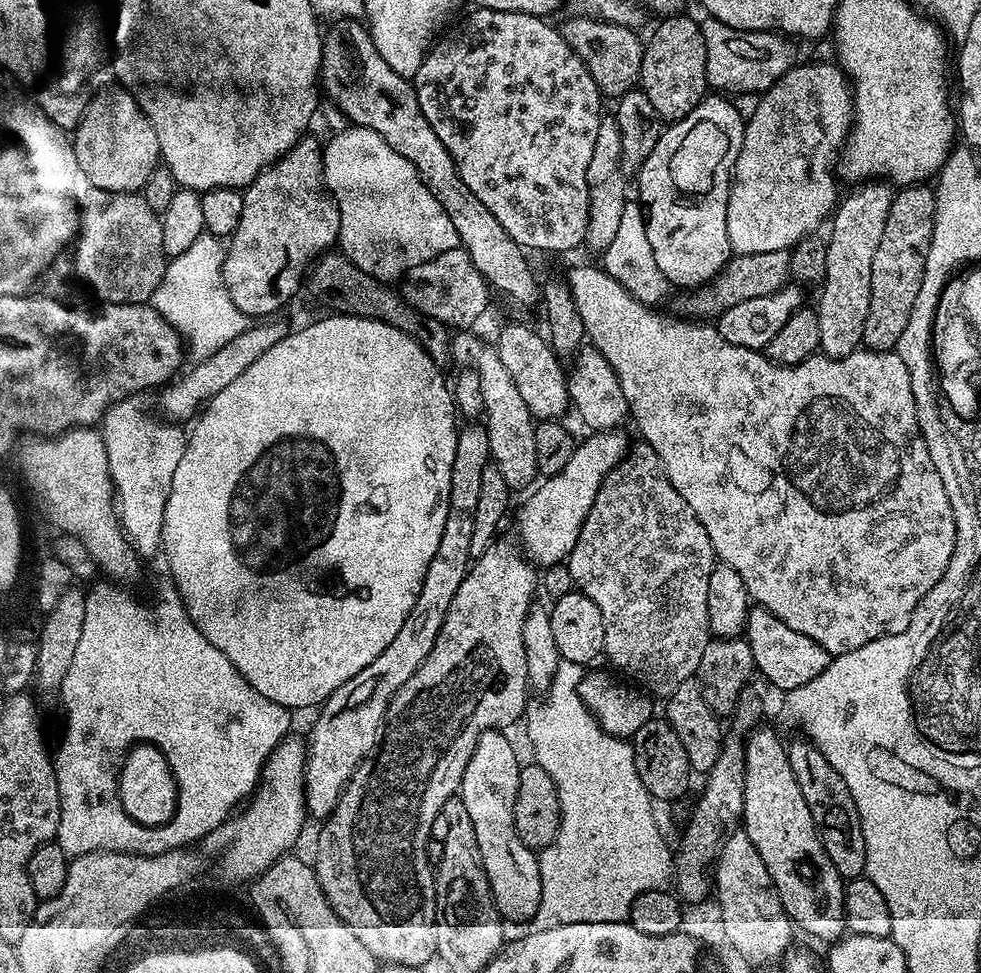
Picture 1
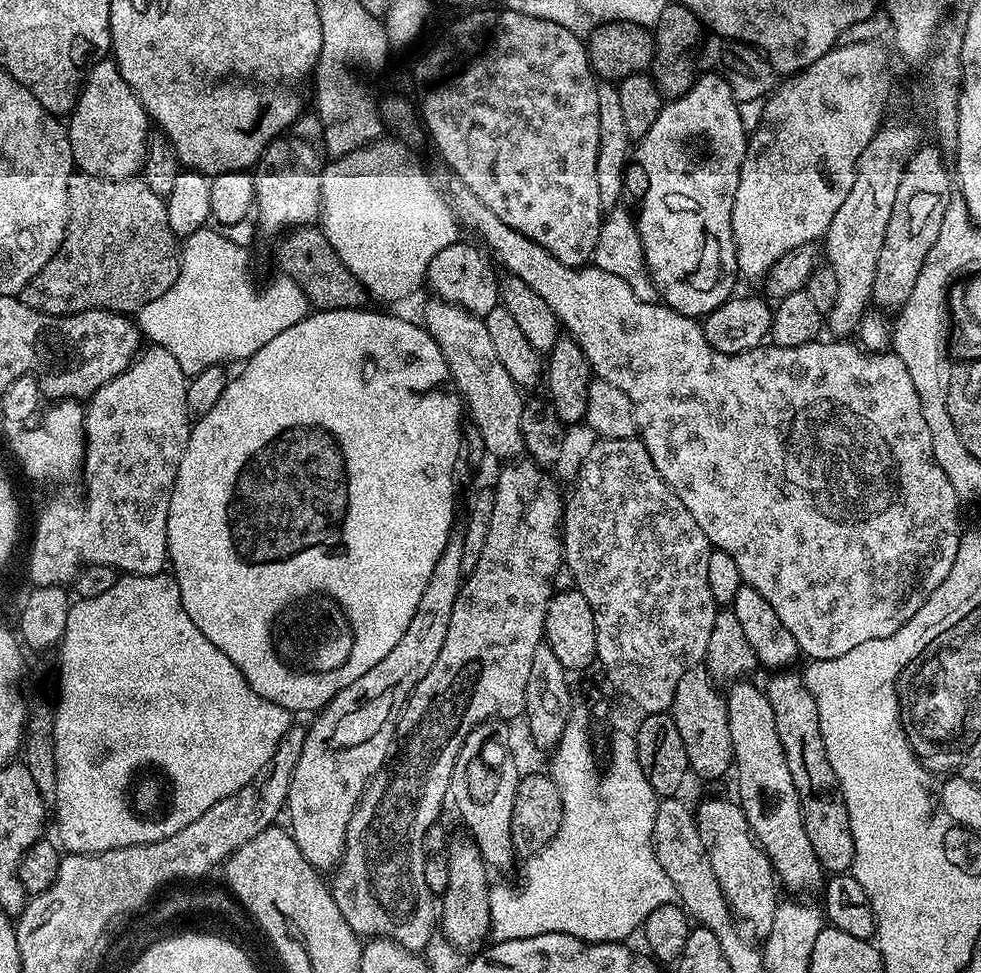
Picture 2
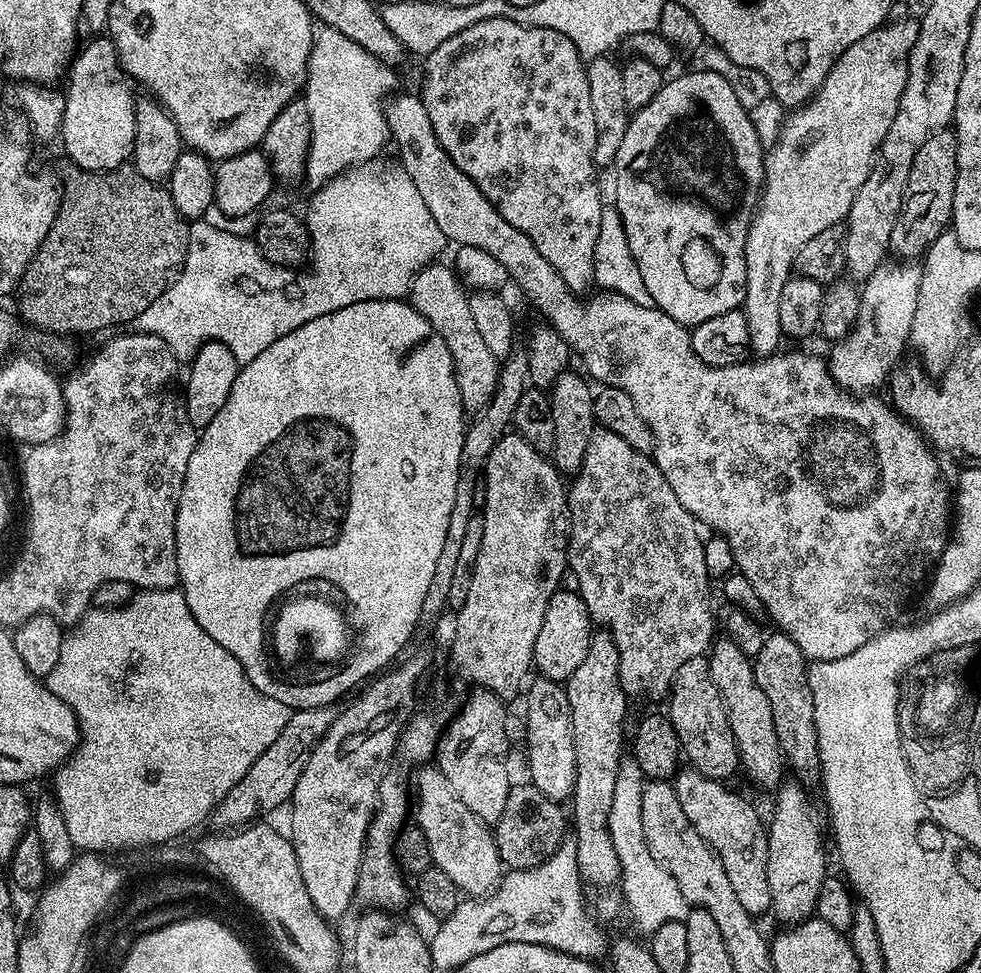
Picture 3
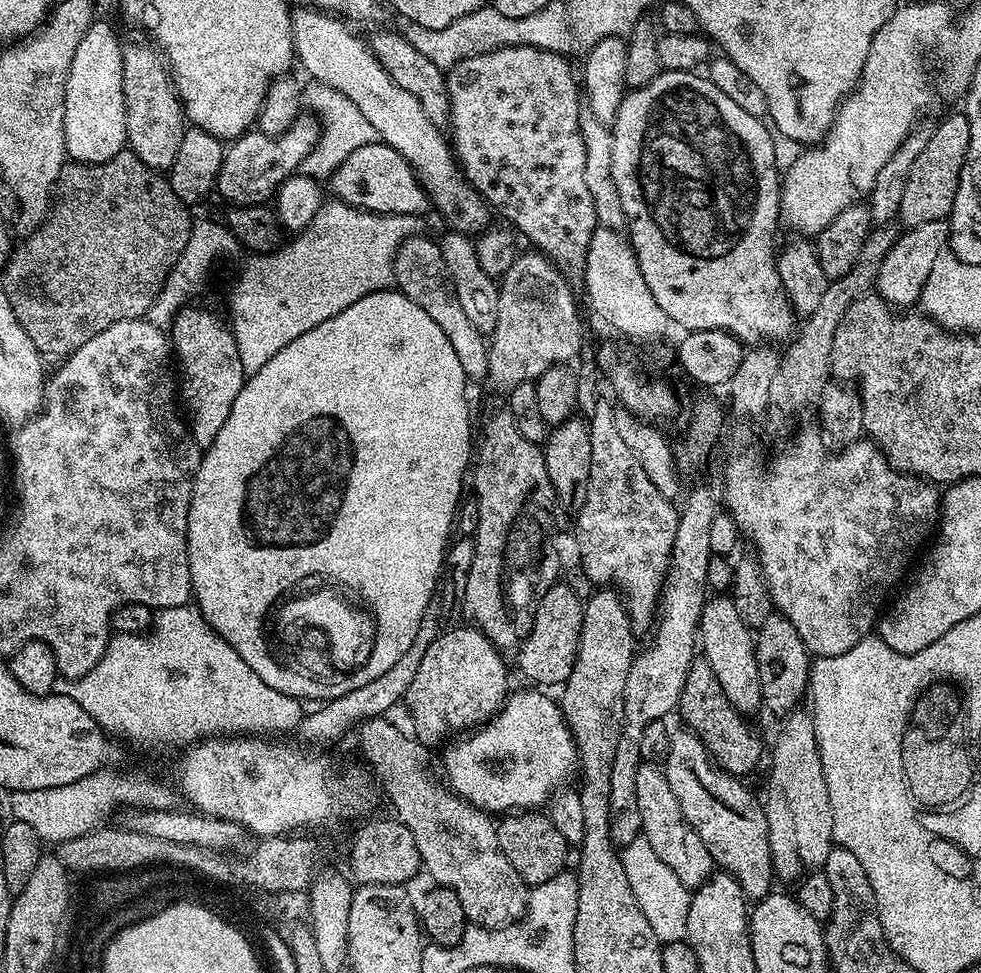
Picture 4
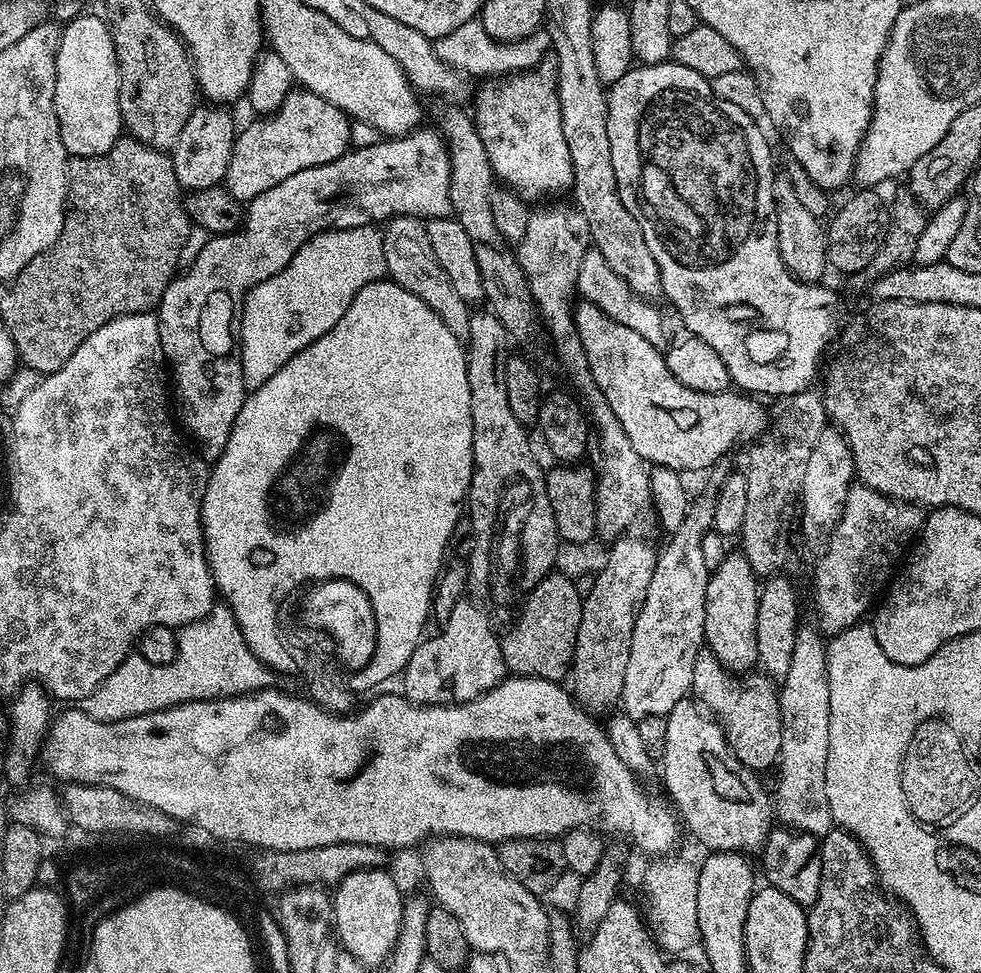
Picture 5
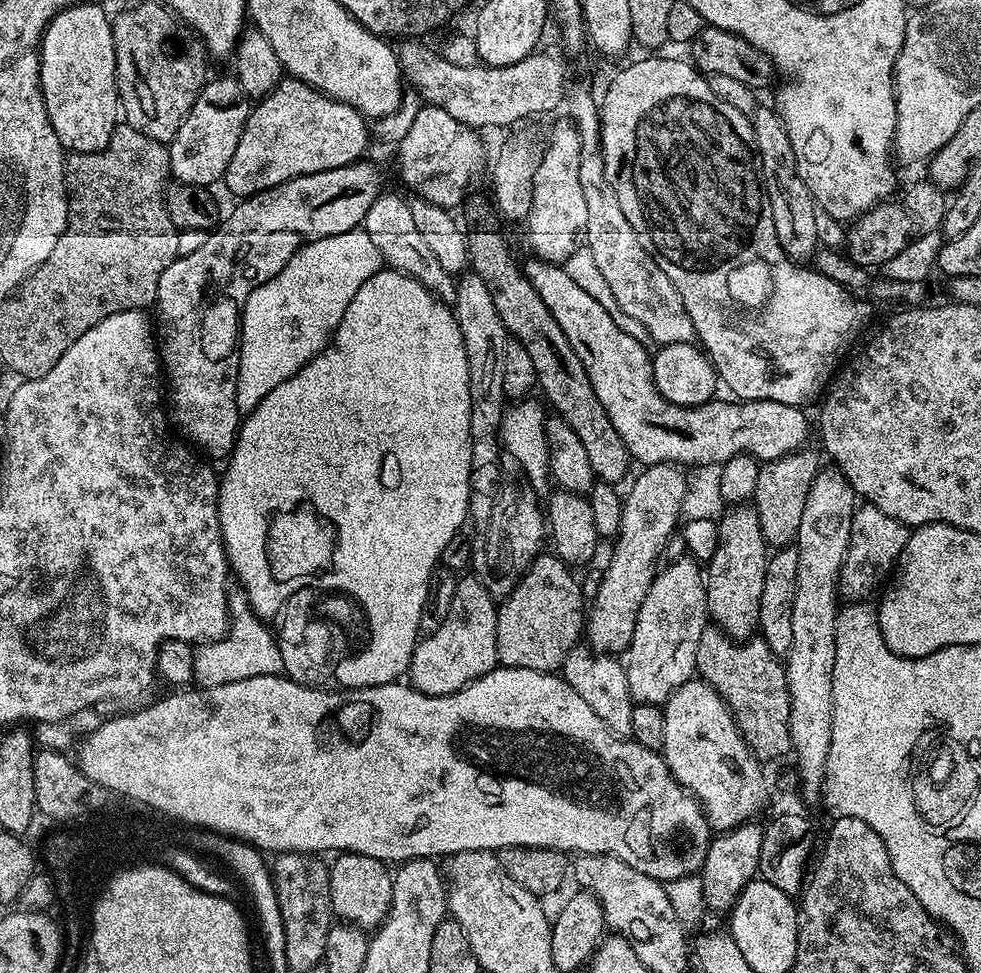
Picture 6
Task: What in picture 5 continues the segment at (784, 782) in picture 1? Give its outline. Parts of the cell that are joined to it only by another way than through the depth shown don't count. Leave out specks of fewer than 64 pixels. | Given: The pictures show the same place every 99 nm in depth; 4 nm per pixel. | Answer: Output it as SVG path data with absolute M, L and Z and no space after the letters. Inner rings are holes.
M740 550L729 551L722 566L718 566L718 570L708 577L704 623L704 643L718 658L718 662L726 666L726 670L747 674L757 667L759 600L758 577L752 572L750 562Z

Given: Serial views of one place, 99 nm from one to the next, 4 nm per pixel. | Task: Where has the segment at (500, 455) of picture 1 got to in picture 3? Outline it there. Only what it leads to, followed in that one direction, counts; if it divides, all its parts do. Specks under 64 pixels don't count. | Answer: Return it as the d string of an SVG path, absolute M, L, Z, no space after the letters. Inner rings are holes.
M433 262L417 272L412 289L407 299L412 307L438 330L438 338L446 342L446 350L450 350L450 358L454 366L454 378L458 382L458 394L462 398L465 409L475 414L484 405L492 401L496 392L498 378L502 367L501 361L492 353L490 346L482 339L470 311L469 293L459 276L451 267L441 262Z

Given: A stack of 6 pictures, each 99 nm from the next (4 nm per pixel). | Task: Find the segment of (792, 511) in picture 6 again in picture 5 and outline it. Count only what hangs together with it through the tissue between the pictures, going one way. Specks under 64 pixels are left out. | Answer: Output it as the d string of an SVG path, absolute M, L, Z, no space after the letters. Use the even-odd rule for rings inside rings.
M804 389L775 401L770 421L764 432L749 447L748 464L744 466L746 482L745 521L738 534L742 539L740 551L750 562L751 570L762 580L777 575L788 562L782 528L786 510L795 501L805 477L811 451L817 445L822 430L828 426L823 395Z

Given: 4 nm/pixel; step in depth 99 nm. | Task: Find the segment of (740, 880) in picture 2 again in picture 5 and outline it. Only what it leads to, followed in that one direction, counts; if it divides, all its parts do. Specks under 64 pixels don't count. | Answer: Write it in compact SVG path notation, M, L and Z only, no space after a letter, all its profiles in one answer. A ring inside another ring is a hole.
M695 699L680 700L678 706L668 712L667 718L666 750L662 761L664 788L668 791L667 799L674 805L679 819L686 828L688 823L689 830L712 852L759 853L774 828L774 804L769 793L767 796L760 789L761 777L736 763L728 743L724 741L724 731Z

